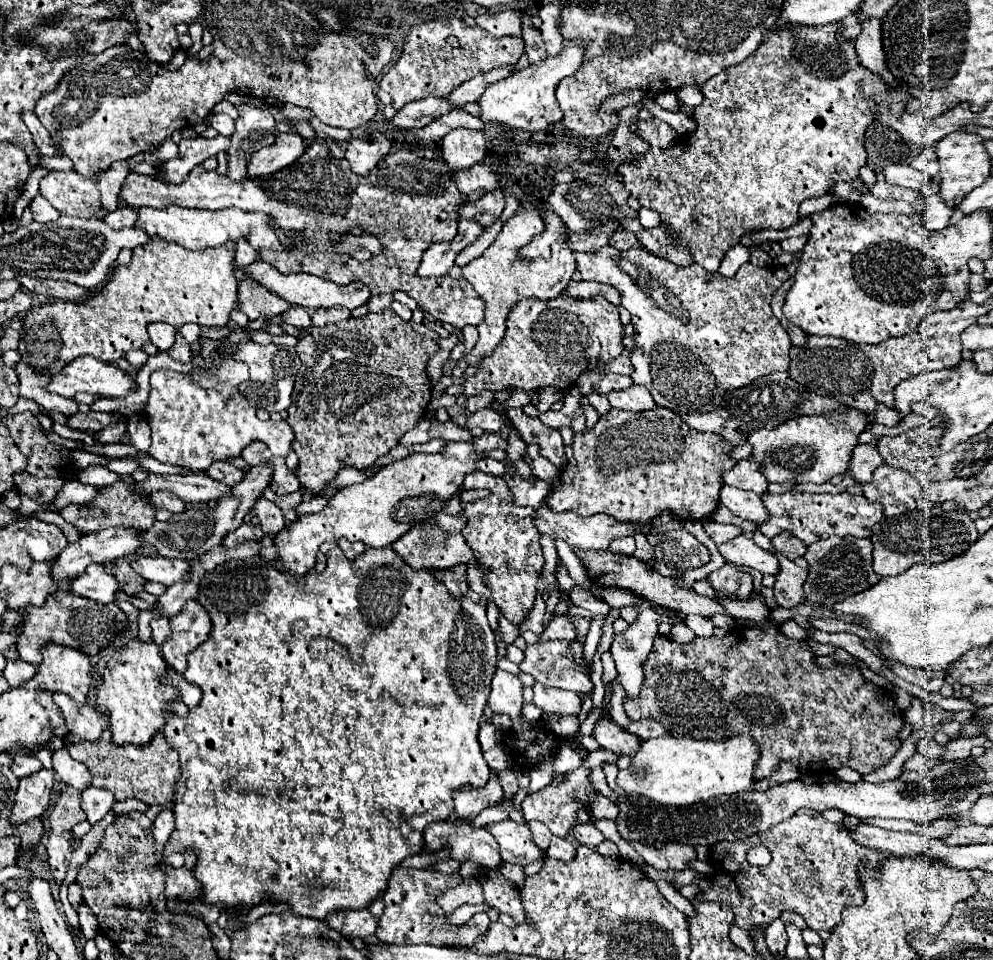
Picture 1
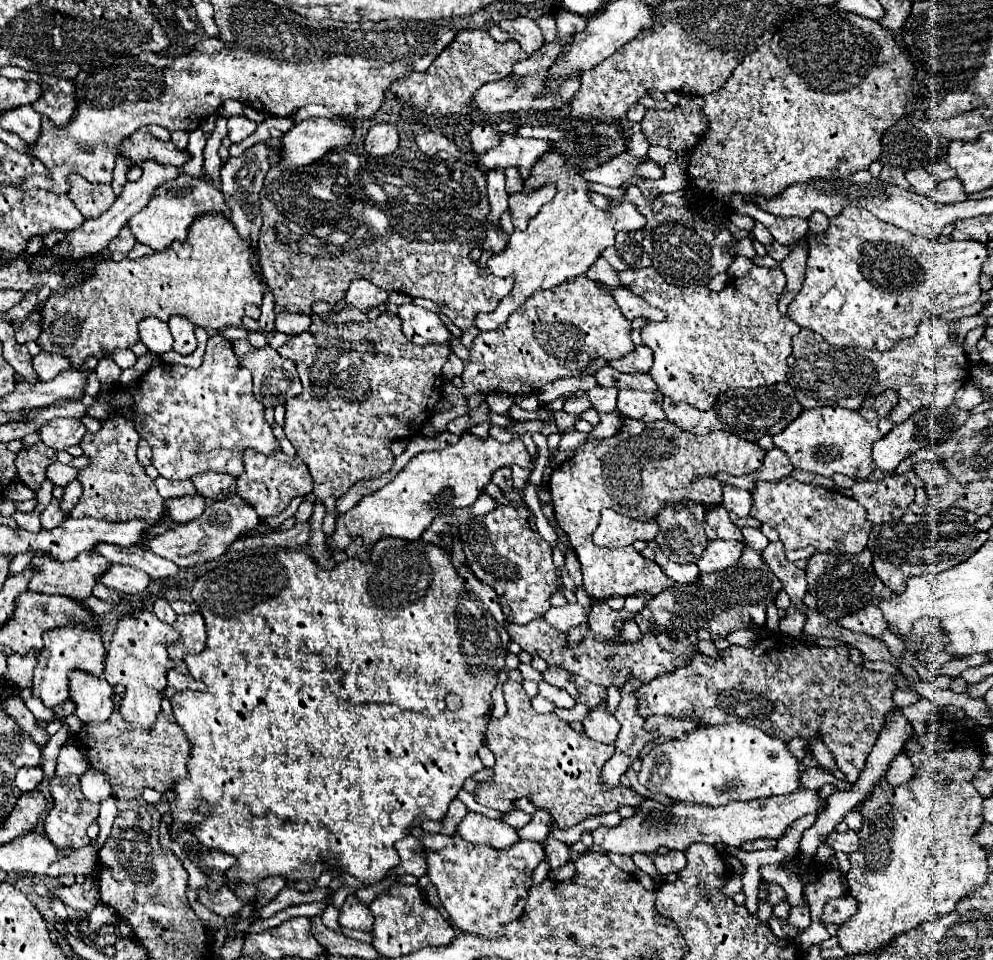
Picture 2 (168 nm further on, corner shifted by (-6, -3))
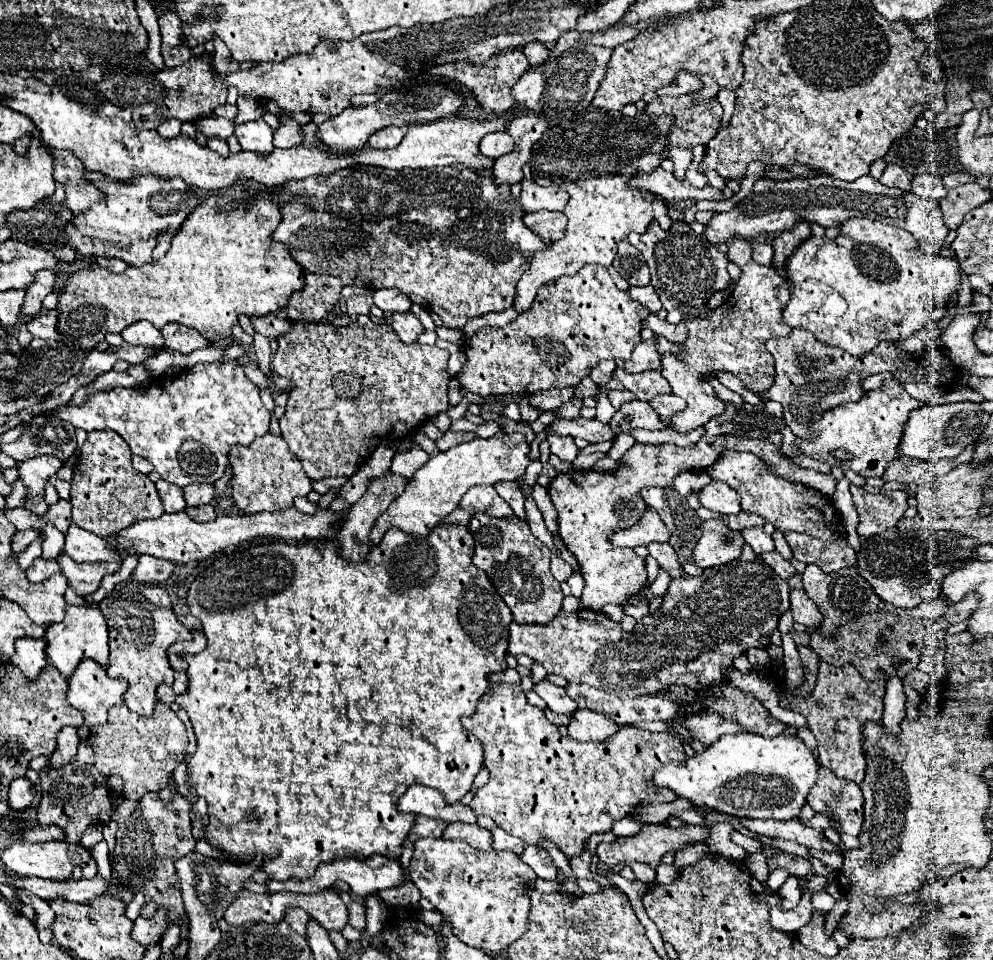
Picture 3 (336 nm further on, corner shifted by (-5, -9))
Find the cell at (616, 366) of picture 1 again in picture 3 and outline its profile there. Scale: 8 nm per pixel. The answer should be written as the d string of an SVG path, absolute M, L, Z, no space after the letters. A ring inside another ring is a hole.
M647 340L647 342L639 342L633 348L631 360L625 362L625 372L643 372L658 369L660 366L659 352L655 348L655 342Z

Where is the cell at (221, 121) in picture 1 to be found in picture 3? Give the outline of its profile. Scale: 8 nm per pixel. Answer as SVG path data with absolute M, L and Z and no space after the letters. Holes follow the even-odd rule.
M253 120L235 126L235 136L243 150L269 154L273 150L273 128L269 128L263 120Z

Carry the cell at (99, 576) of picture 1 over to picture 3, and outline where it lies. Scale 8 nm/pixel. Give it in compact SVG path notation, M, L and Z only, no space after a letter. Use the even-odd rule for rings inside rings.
M141 554L139 556L139 564L133 570L129 580L133 584L145 584L145 586L147 584L161 584L161 582L165 582L171 576L173 568L175 568L175 564L169 562L169 560Z

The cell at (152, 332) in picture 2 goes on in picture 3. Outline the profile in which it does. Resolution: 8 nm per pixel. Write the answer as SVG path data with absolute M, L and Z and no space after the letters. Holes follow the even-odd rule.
M147 322L127 326L121 336L125 338L125 342L137 344L143 348L165 348L161 332L153 324L147 324Z

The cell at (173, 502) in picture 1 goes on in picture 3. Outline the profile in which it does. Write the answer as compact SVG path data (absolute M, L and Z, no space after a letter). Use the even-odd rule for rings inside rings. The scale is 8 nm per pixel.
M207 504L207 506L185 508L185 512L187 512L187 516L191 516L191 518L197 520L197 522L211 522L211 520L217 518L217 516L215 516L215 508L213 508L211 504Z

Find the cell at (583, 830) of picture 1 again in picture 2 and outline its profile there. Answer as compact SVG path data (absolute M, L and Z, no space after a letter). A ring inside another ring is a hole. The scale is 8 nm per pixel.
M800 788L796 794L780 796L780 798L766 798L760 802L730 802L726 806L700 806L700 804L672 804L670 808L662 806L656 800L646 798L640 806L636 806L636 814L632 818L624 818L620 826L606 828L600 826L594 830L594 844L598 844L604 852L618 852L618 854L654 854L658 848L670 848L684 852L694 842L704 844L730 844L740 848L744 840L758 840L758 838L780 838L784 830L804 814L818 814L818 800L816 790Z

